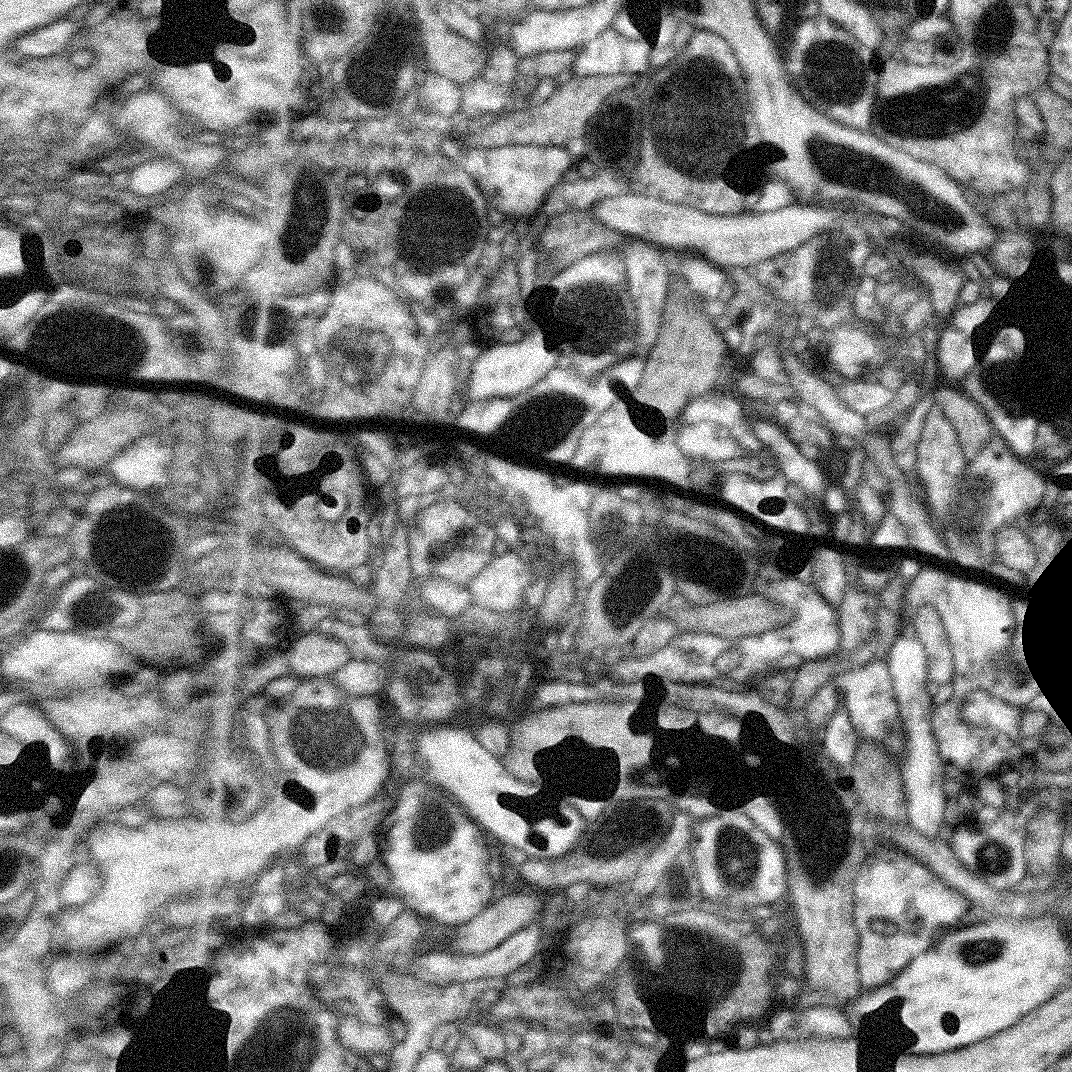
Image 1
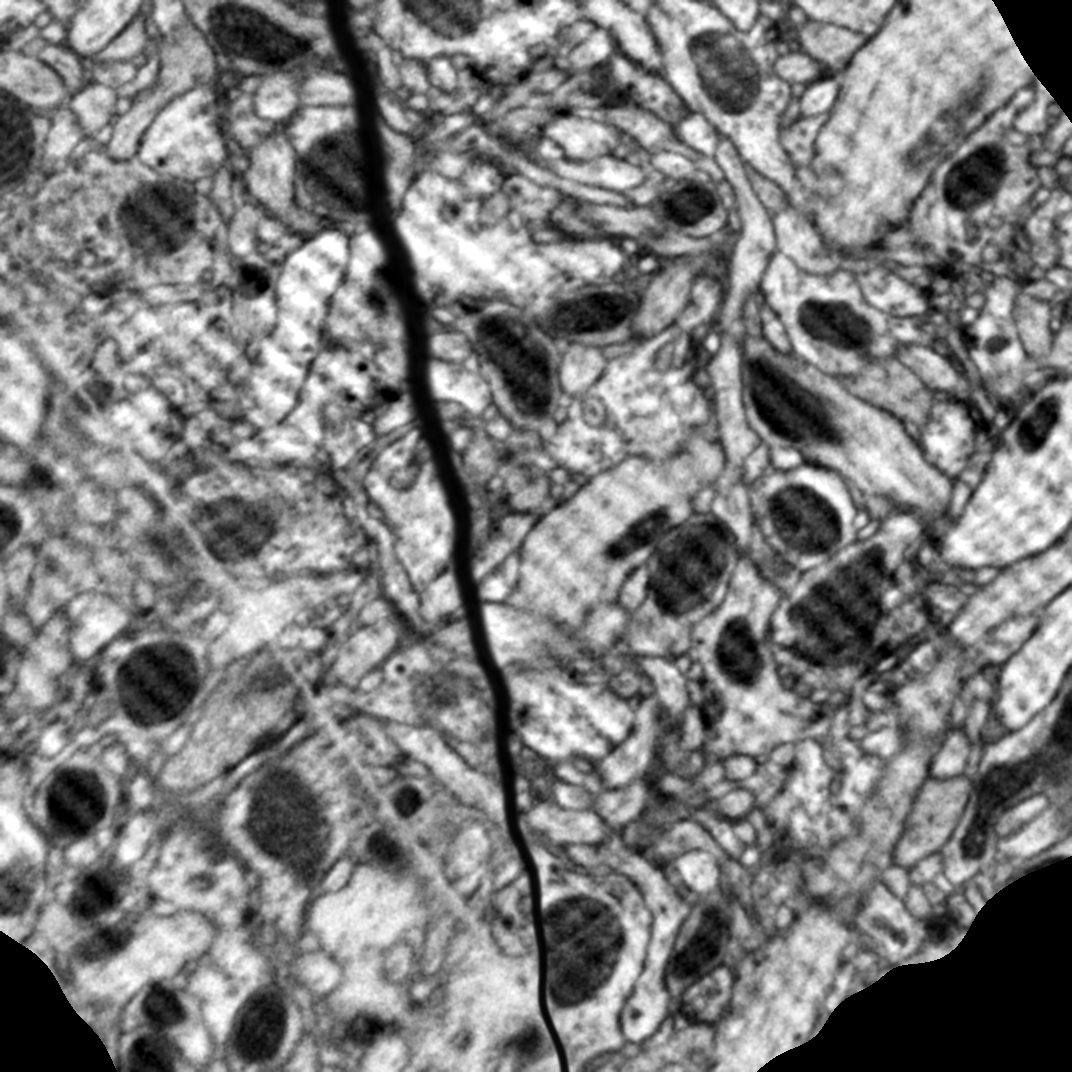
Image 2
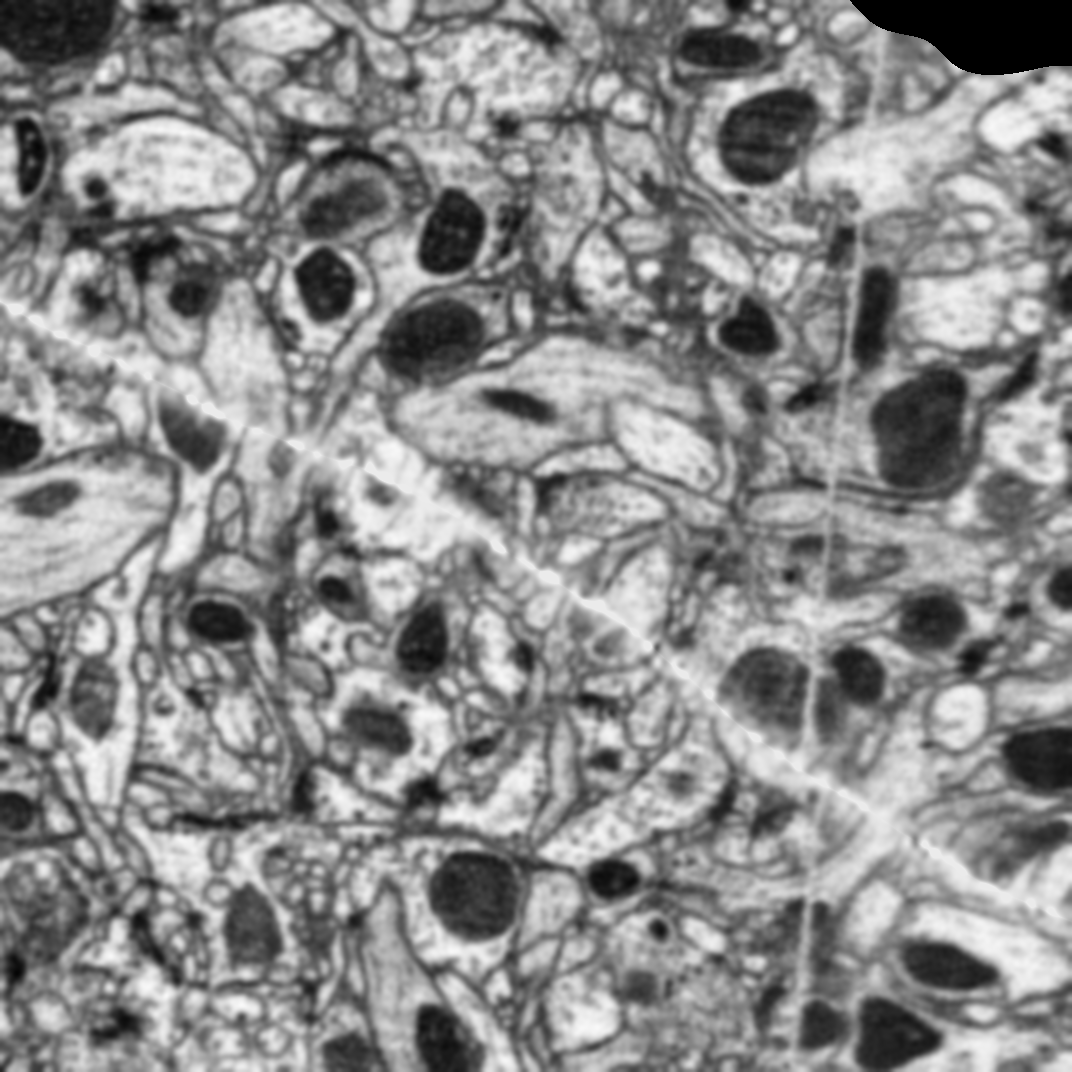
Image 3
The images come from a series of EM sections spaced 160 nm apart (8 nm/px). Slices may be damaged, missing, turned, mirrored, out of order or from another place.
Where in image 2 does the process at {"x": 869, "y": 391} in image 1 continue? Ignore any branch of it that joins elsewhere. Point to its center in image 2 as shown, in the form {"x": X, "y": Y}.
{"x": 596, "y": 51}

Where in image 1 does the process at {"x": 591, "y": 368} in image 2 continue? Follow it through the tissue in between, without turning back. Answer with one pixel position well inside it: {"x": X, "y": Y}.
{"x": 656, "y": 635}

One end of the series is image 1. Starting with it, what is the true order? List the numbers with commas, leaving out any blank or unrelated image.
1, 2, 3

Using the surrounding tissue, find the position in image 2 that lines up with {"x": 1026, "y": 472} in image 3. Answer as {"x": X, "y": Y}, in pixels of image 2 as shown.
{"x": 186, "y": 861}

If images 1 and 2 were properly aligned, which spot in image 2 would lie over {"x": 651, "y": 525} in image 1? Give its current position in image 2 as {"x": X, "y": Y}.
{"x": 495, "y": 328}

